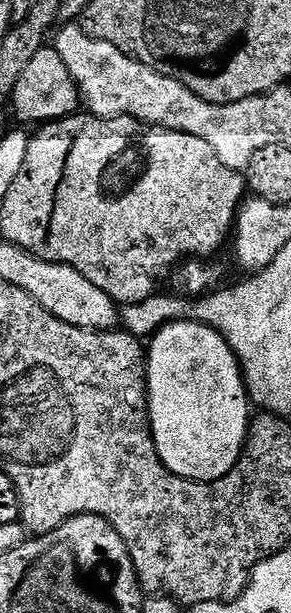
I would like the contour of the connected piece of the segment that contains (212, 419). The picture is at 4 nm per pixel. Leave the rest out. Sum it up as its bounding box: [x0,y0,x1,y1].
[146,321,254,481]

